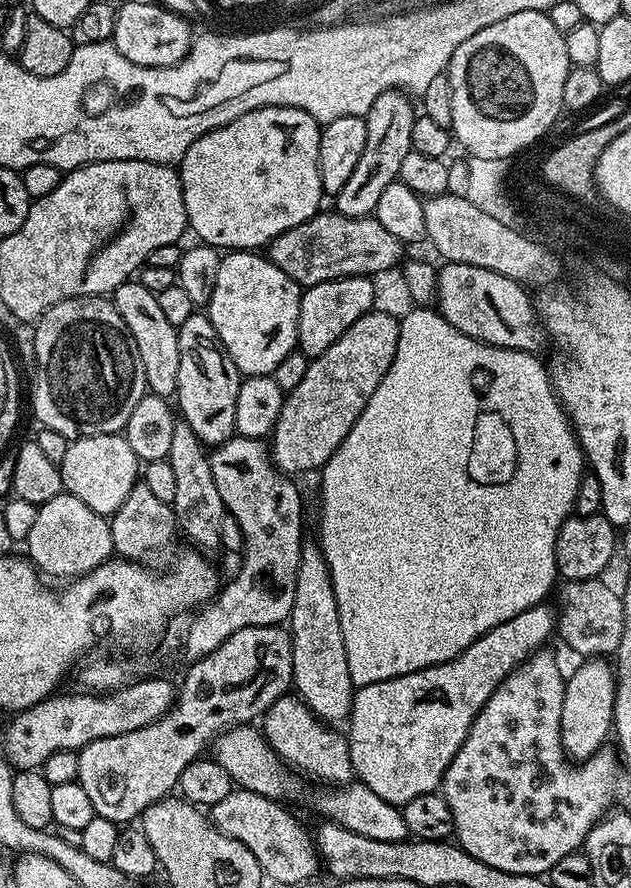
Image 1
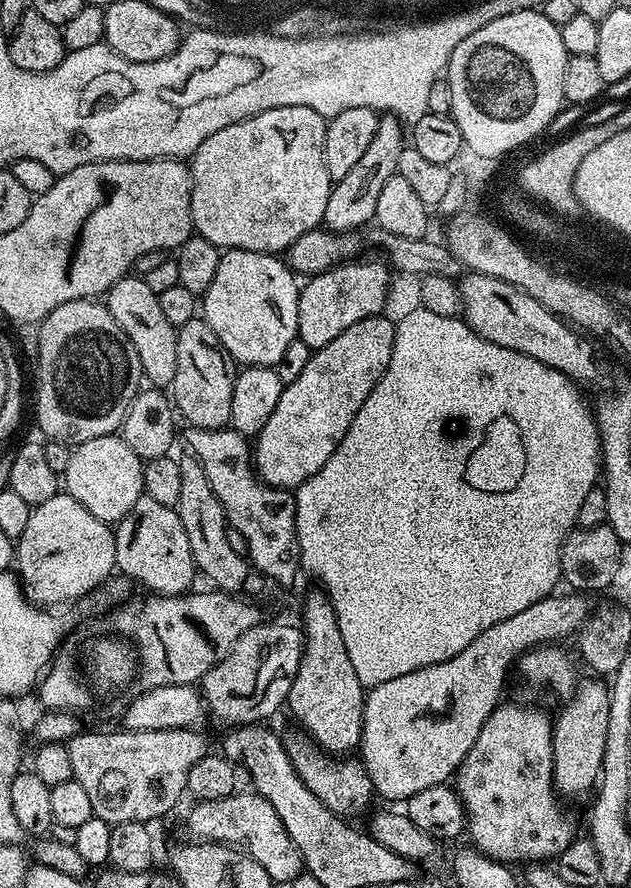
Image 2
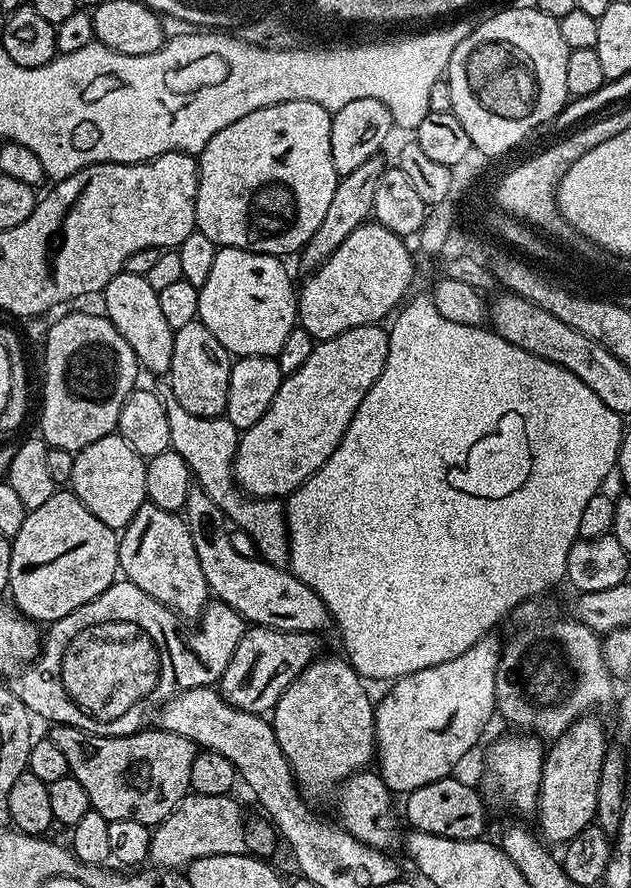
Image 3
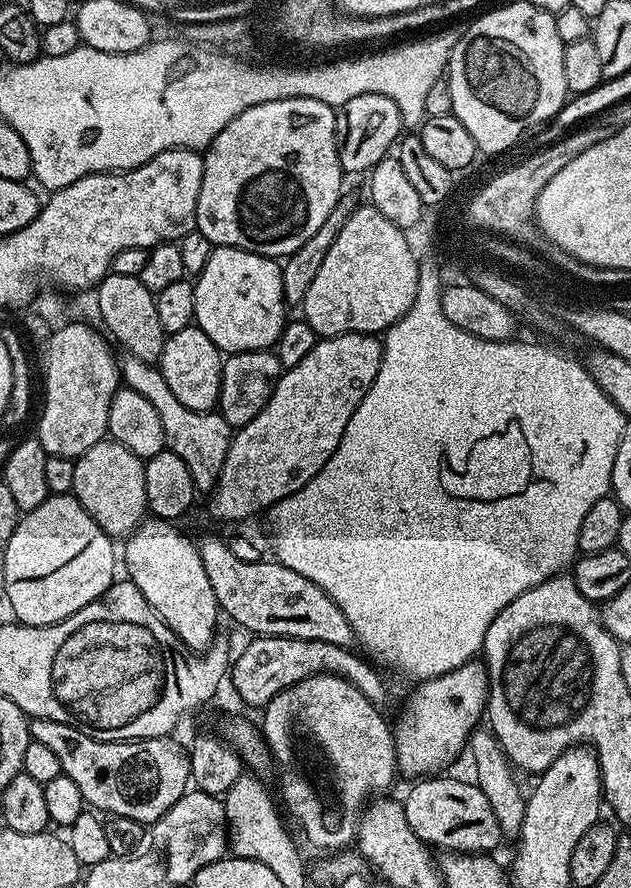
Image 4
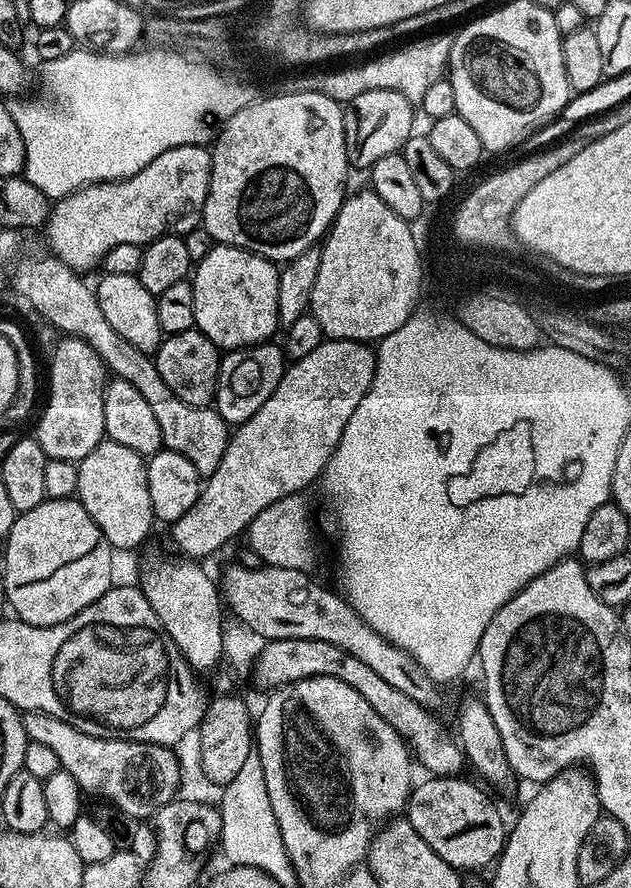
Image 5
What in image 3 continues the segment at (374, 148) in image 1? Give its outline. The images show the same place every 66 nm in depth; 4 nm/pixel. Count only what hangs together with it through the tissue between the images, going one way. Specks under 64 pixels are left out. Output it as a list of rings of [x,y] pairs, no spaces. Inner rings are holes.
[[[379,155],[372,156],[366,162],[362,162],[362,166],[358,166],[358,170],[337,179],[334,198],[330,201],[330,206],[322,218],[322,226],[318,226],[318,230],[310,238],[310,242],[306,242],[298,253],[302,267],[308,268],[307,270],[322,267],[330,258],[330,254],[334,254],[334,250],[338,250],[338,246],[342,246],[342,242],[346,242],[346,238],[350,238],[350,234],[354,234],[354,230],[358,230],[358,226],[365,224],[372,216],[378,178],[382,178],[386,167],[385,161],[382,162],[380,159]]]

